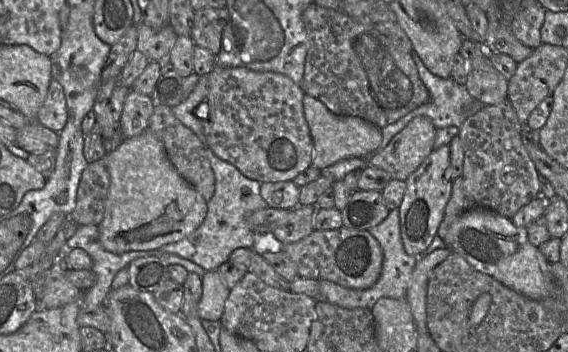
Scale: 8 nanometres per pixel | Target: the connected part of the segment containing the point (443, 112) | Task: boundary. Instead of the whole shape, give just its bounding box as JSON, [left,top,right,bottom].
[364,53,476,162]

